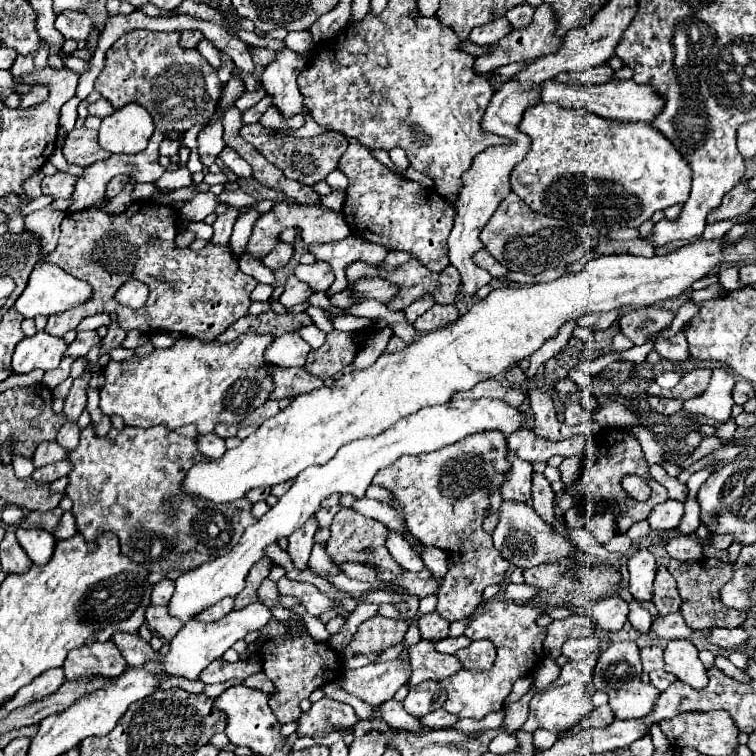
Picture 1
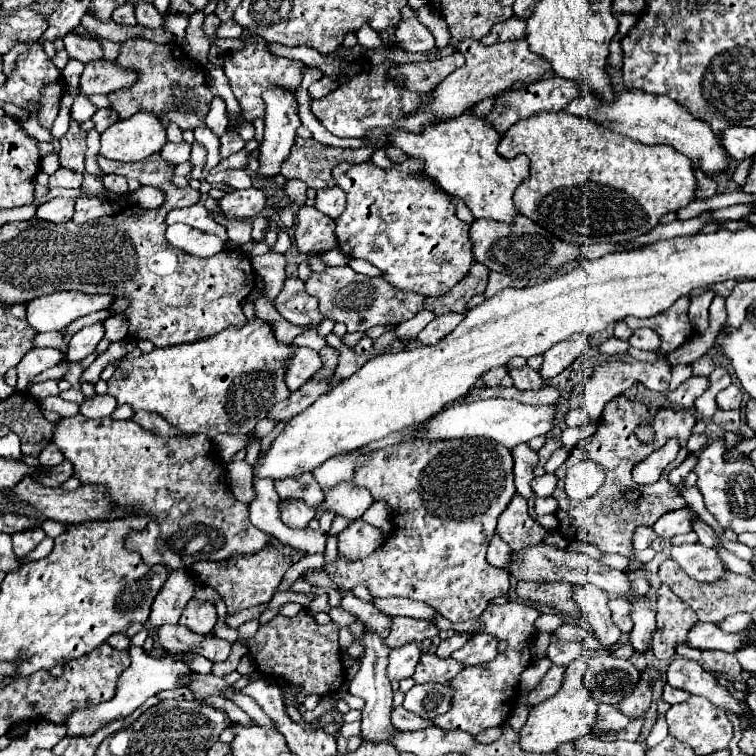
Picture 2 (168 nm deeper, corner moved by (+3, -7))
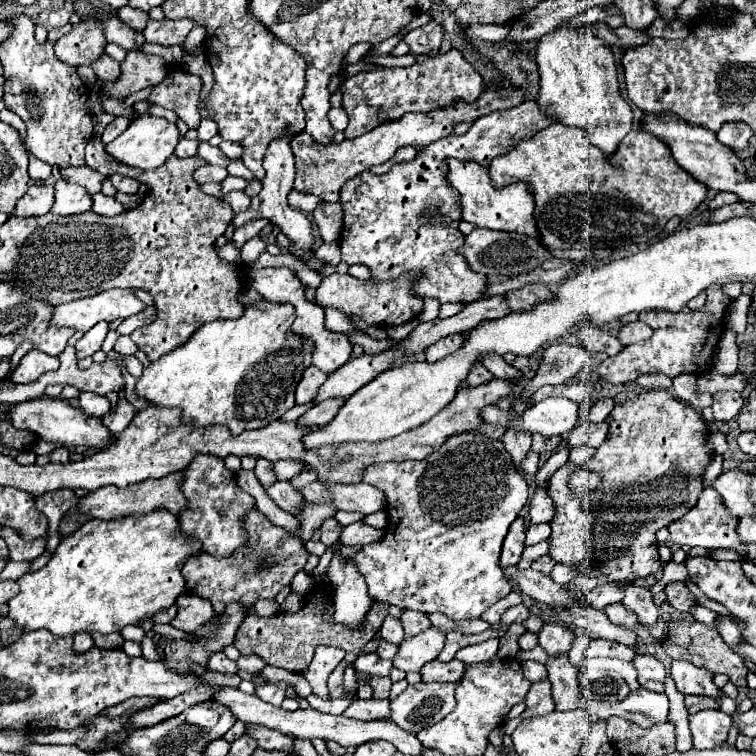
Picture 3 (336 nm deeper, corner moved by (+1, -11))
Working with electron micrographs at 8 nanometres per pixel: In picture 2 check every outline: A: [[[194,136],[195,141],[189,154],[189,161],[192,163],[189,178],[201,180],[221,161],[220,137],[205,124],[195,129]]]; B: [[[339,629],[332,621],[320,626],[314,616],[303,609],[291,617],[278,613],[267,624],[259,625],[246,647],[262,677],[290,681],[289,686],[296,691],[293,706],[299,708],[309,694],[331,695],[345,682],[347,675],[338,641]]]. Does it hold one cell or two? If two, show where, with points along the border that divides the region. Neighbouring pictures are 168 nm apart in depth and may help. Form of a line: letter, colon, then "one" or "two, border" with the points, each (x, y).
A: two, border (195, 140), (202, 145), (206, 152), (206, 158), (202, 166), (202, 170), (206, 173)
B: one

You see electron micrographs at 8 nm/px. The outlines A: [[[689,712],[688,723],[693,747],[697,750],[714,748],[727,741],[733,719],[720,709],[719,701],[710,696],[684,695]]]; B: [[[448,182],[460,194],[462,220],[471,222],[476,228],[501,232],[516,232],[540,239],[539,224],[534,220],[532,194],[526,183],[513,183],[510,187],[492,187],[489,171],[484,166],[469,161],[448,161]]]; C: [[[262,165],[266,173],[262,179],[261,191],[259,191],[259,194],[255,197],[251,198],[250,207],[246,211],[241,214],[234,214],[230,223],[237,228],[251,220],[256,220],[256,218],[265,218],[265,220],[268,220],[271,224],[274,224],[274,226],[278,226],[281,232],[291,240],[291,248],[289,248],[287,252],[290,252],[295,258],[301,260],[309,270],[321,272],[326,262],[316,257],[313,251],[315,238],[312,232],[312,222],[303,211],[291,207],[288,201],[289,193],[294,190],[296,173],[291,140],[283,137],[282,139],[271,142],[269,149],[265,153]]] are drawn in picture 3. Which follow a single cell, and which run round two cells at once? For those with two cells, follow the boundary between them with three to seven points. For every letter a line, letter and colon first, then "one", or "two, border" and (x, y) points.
A: two, border (719, 709), (706, 708), (690, 714)
B: one
C: one

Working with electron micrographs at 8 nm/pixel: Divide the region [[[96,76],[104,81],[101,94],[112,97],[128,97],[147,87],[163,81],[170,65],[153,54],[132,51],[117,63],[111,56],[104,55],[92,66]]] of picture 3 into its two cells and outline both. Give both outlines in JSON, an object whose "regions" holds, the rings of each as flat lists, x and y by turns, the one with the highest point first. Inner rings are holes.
{"regions":[[[132,51,120,61,122,77,118,82,104,83,101,94,112,97,128,97,147,87,154,87,163,81,170,71,170,65,153,54]],[[104,55,102,59,98,59,92,66,96,76,104,83,118,82,122,77,122,69,120,63,117,63,111,56]]]}

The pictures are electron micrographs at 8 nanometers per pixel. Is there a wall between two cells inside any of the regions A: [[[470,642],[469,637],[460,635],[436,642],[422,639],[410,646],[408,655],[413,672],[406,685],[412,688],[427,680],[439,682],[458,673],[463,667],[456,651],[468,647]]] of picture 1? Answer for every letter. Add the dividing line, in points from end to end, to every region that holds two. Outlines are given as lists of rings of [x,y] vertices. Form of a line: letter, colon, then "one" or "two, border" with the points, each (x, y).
A: two, border (434, 642), (434, 647), (438, 651), (455, 654)

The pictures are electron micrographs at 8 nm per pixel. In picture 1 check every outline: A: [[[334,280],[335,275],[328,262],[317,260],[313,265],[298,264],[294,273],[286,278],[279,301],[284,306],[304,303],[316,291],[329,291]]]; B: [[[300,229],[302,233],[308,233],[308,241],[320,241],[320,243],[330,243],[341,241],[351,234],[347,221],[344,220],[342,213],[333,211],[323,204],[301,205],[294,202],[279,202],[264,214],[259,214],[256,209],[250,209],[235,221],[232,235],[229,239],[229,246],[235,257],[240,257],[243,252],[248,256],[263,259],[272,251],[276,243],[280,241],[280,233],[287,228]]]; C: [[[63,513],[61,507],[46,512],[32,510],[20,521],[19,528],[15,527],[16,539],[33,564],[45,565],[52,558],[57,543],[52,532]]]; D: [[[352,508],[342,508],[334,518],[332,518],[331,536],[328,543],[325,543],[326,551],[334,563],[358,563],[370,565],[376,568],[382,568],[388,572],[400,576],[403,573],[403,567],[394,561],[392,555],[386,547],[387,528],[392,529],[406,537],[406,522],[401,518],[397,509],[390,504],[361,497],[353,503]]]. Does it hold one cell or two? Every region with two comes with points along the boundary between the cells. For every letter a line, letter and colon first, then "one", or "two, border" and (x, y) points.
A: two, border (292, 274), (304, 282), (315, 291)
B: two, border (259, 214), (253, 224), (245, 251)
C: two, border (19, 528), (41, 528), (51, 532)
D: two, border (352, 508), (365, 516), (379, 520), (386, 528)

